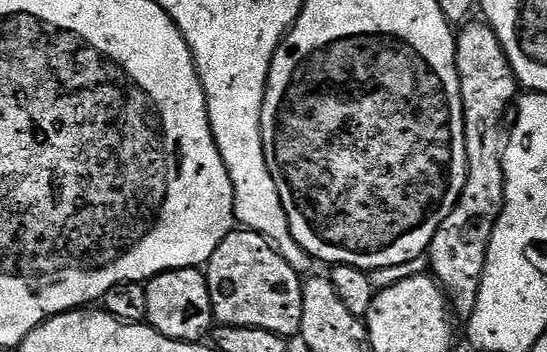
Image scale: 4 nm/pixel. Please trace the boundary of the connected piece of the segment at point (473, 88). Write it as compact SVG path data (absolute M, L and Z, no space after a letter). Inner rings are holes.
M470 22L457 33L456 62L458 63L458 81L462 95L462 117L464 118L464 138L466 139L466 181L464 190L458 199L458 205L450 211L448 218L440 222L436 234L428 249L429 271L438 285L446 293L449 307L455 317L469 318L476 310L476 298L480 298L480 282L484 274L484 266L488 258L488 246L492 238L492 230L498 216L502 212L502 203L506 193L506 179L502 165L504 147L504 128L502 132L502 111L515 103L520 92L520 85L514 78L510 59L502 49L500 38L493 28L485 22Z

